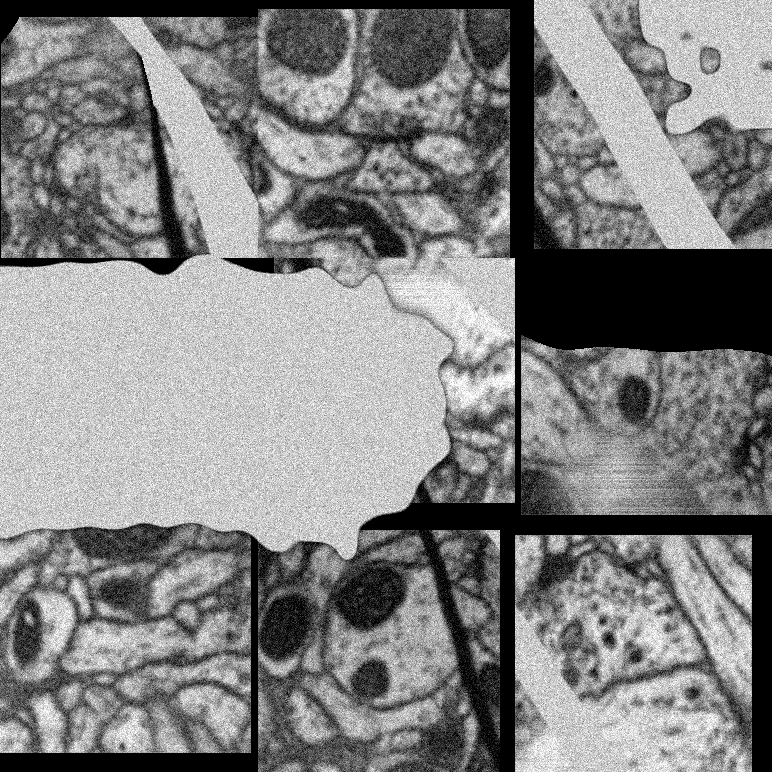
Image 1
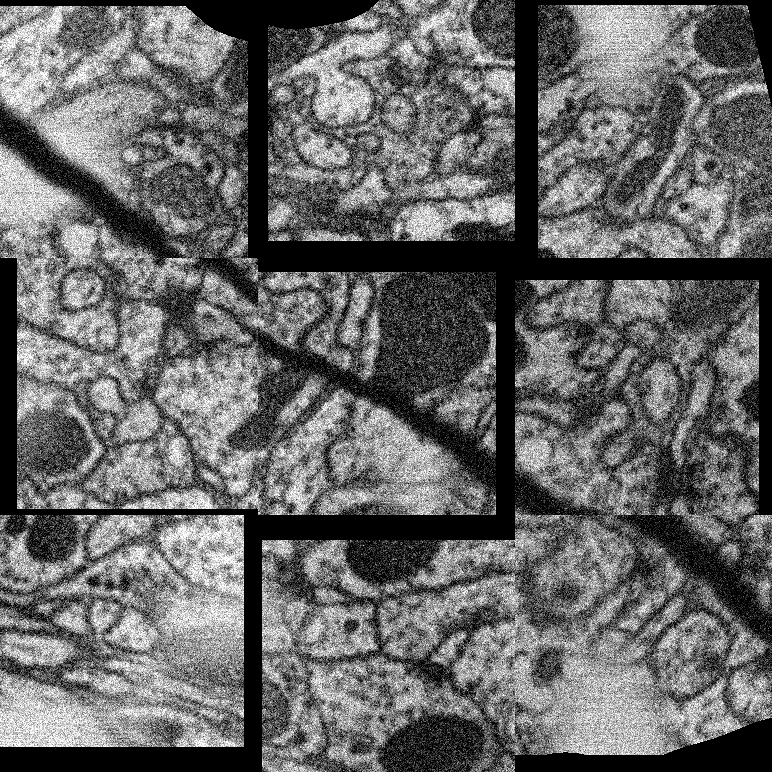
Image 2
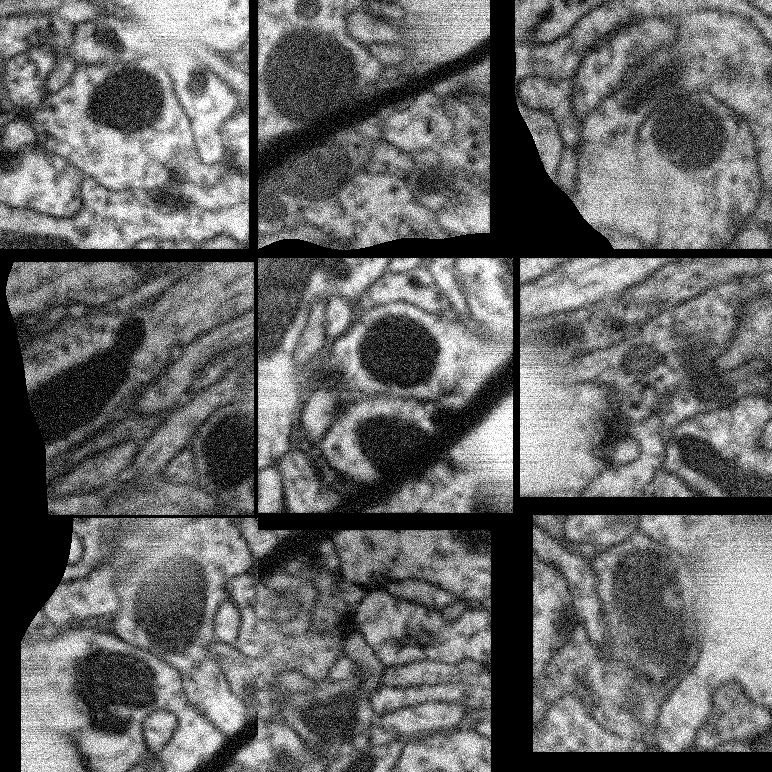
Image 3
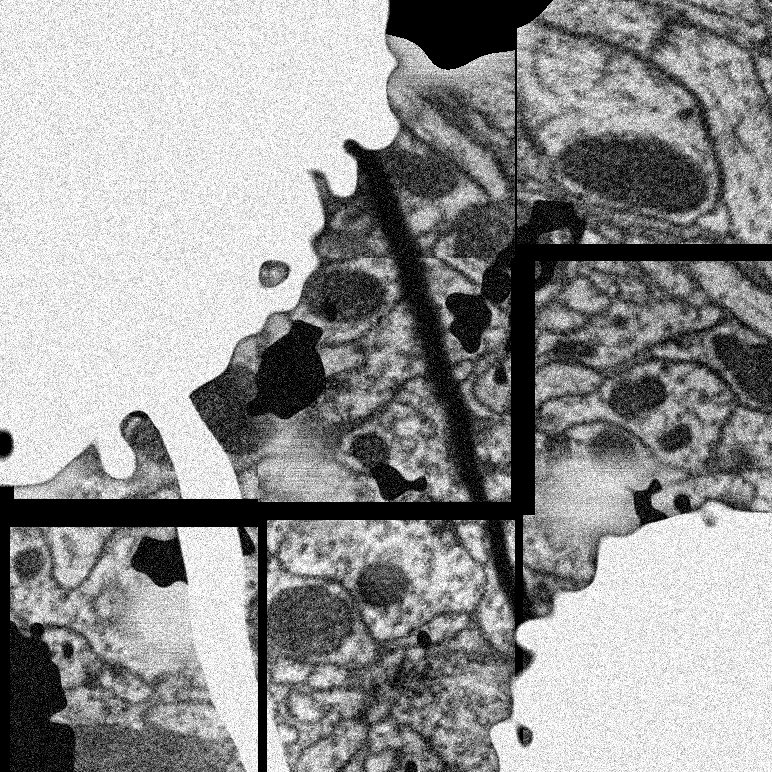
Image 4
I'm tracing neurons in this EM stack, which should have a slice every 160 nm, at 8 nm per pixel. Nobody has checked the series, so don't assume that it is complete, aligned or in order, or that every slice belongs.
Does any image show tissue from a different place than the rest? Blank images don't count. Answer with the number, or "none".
1

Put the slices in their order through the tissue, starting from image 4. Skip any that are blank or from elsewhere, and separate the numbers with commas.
4, 2, 3

